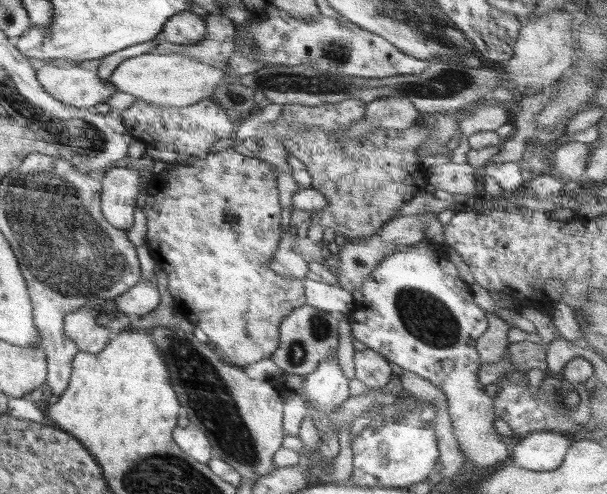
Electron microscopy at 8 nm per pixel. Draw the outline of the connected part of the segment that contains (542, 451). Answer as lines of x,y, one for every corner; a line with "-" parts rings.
556,430
533,431
513,448
512,462
531,471
551,471
562,464
571,443
571,437

